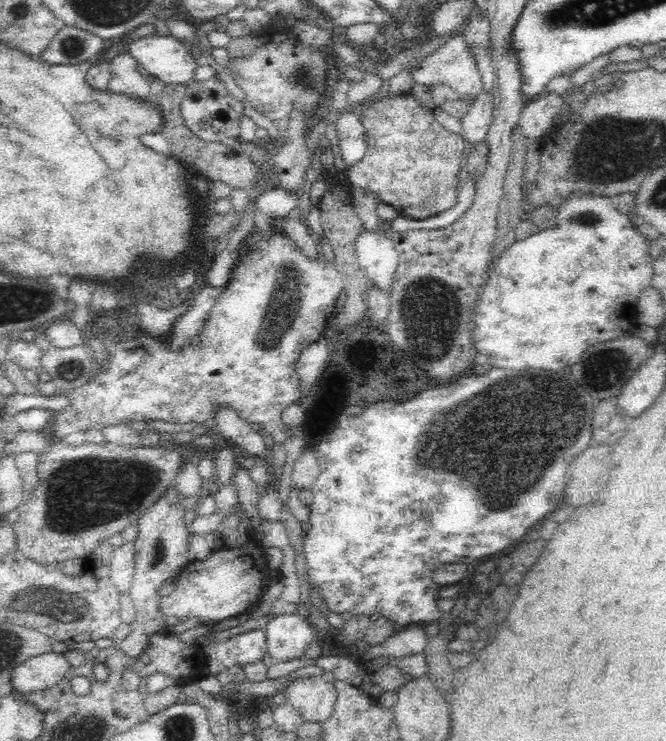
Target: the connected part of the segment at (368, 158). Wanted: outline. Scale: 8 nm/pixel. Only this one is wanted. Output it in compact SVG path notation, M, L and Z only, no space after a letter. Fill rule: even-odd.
M411 92L375 101L373 105L362 111L361 123L367 136L366 154L347 171L348 181L356 192L368 190L368 194L376 194L376 198L381 203L389 204L399 210L399 215L414 220L430 218L456 204L460 186L457 174L461 168L464 168L468 147L459 134L442 127L434 119L434 113L422 107Z

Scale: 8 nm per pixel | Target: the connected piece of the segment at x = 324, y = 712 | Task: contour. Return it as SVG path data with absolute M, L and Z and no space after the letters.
M302 676L285 687L286 703L298 711L304 721L321 723L334 710L337 690L321 676Z

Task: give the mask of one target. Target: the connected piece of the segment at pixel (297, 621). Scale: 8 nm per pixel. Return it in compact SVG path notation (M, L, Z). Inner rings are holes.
M298 612L275 615L268 622L266 629L267 652L274 662L302 657L316 638L316 634L305 616Z

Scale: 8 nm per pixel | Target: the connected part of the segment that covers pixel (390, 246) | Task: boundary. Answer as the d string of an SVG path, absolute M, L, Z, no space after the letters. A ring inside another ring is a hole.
M364 229L363 233L360 233L355 240L355 248L358 262L362 266L366 266L366 272L372 278L372 282L380 282L380 284L375 285L388 294L397 269L396 264L399 262L397 250L391 238L381 229L374 232Z

